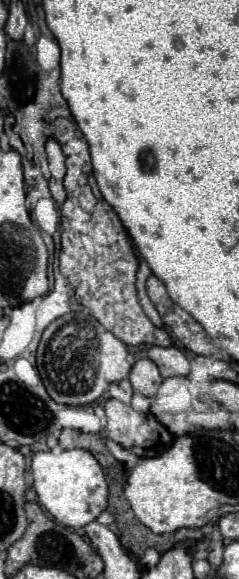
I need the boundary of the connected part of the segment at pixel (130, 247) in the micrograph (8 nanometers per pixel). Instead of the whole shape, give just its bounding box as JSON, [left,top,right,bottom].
[52,118,172,346]

